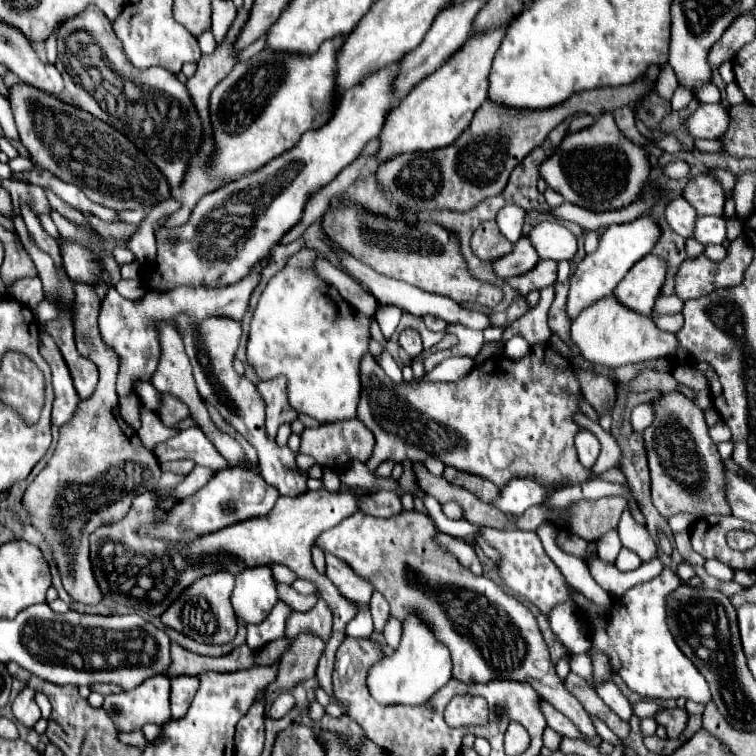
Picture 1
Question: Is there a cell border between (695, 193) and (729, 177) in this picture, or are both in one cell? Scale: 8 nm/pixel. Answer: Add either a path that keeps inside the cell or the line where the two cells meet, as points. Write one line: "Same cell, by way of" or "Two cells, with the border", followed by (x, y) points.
Two cells, with the border (711, 170), (712, 173), (715, 175), (715, 178), (718, 178), (718, 181), (724, 186), (726, 197)

